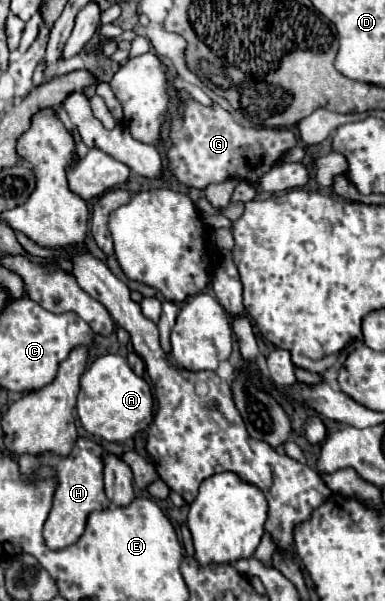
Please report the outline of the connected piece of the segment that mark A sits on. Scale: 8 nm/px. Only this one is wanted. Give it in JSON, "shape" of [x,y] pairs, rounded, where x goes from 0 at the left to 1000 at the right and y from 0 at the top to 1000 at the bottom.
{"shape":[[[265,591],[255,594],[213,624],[208,631],[208,654],[203,654],[203,697],[213,710],[249,727],[275,734],[327,734],[348,727],[358,717],[374,717],[395,704],[395,647],[390,641],[358,627],[332,601],[312,591]]]}

